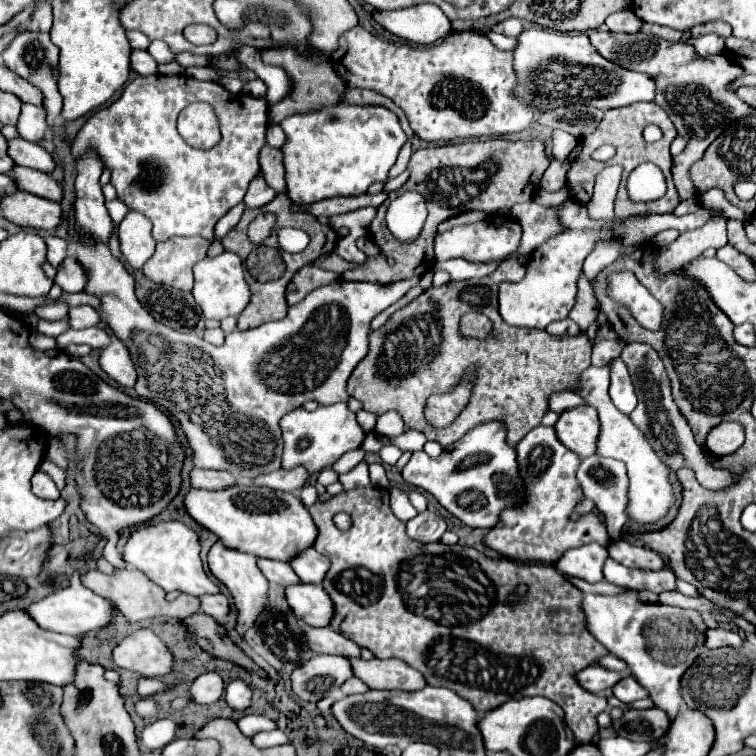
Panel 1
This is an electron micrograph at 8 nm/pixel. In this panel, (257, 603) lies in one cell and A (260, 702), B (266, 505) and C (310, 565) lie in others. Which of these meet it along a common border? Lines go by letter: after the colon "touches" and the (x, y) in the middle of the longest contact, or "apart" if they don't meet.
A: apart
B: touches (238, 549)
C: apart

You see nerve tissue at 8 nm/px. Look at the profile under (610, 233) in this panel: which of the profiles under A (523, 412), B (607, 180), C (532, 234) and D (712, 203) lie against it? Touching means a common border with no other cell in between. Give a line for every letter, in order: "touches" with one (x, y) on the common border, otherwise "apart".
A: touches (514, 325)
B: touches (596, 218)
C: touches (553, 235)
D: touches (707, 210)

